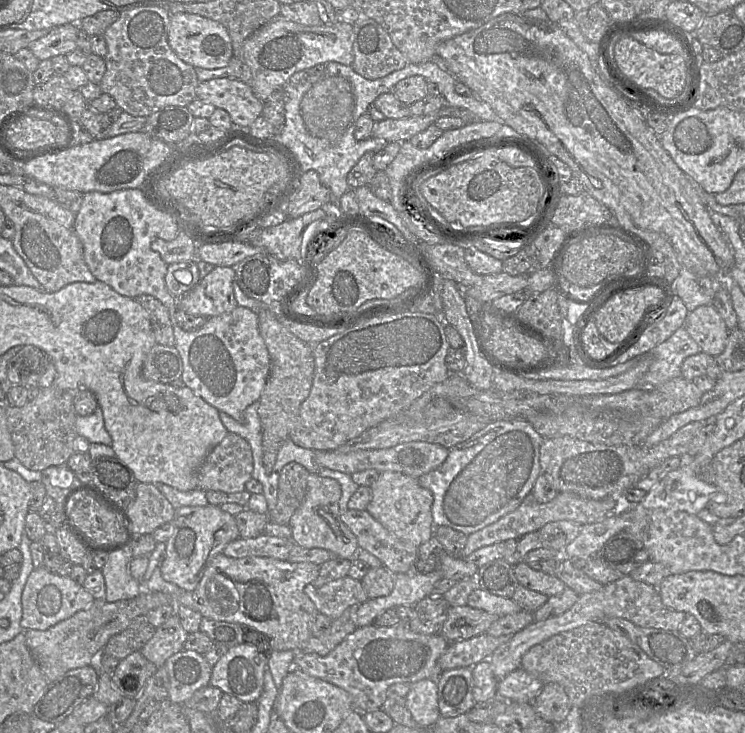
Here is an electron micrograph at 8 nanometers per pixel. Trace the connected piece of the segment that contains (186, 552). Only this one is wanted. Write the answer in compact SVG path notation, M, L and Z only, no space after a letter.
M219 506L181 507L175 510L174 531L166 542L166 552L161 564L162 578L184 589L193 591L202 579L212 559L223 552L230 542L240 538L235 516Z

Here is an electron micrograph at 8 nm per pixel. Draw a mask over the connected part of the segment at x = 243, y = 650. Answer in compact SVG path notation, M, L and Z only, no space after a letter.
M251 643L233 646L212 667L210 685L242 703L257 702L262 694L268 655Z

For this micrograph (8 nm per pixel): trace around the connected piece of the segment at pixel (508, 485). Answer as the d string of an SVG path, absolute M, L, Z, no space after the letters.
M514 418L491 422L468 440L449 448L446 460L439 467L418 478L419 484L433 494L434 526L449 526L468 536L517 509L524 498L532 492L541 474L540 446L542 441L543 437L528 421Z

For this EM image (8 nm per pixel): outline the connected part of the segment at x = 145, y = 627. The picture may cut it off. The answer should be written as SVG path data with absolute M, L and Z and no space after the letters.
M145 615L136 617L122 632L112 636L102 649L102 654L122 660L141 648L152 638L156 628Z

